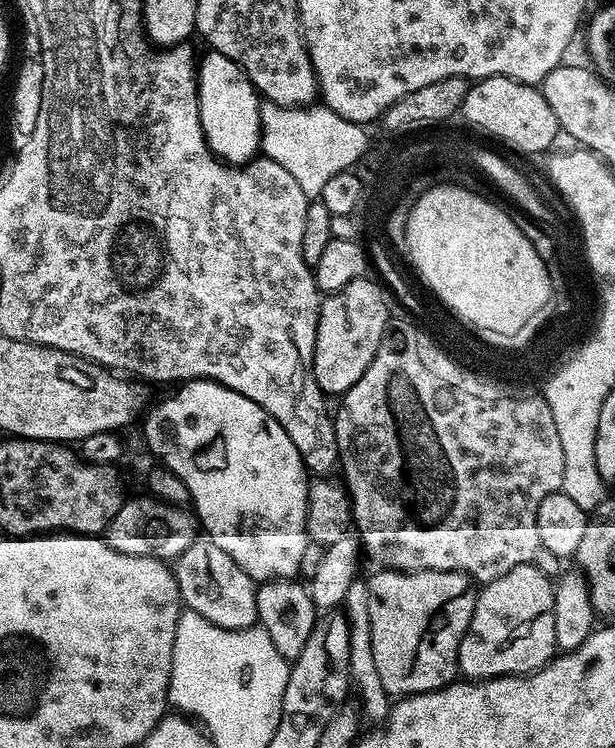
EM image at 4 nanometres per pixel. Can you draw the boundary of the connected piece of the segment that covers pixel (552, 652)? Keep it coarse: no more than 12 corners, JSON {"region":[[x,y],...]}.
{"region":[[535,563],[479,589],[459,675],[523,676],[557,655]]}

